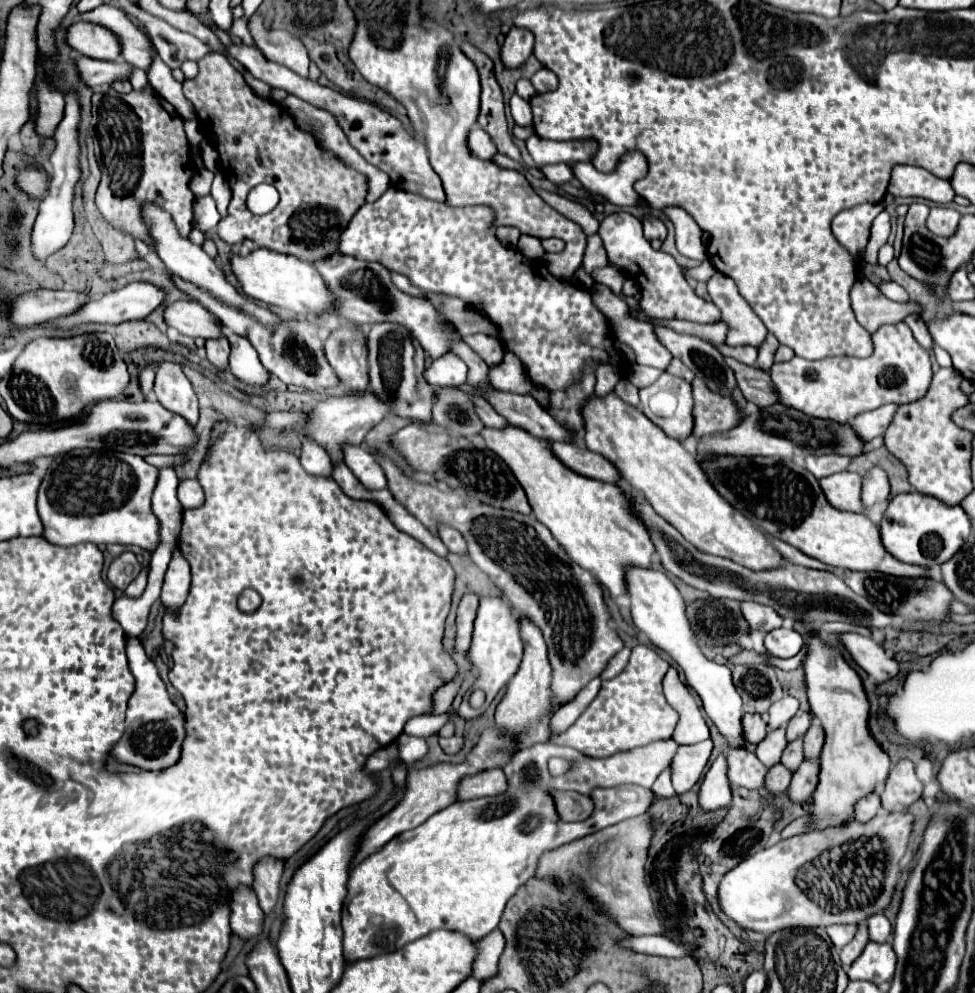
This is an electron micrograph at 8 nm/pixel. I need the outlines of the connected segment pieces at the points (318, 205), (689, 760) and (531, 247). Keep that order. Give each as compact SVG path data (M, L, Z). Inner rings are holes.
M209 54L197 64L199 74L183 82L183 94L193 104L209 140L213 132L221 174L233 192L229 216L217 226L219 236L229 244L249 238L261 248L291 254L307 262L335 254L341 230L357 208L365 204L367 178L333 152L321 148L315 136L301 130L277 102L257 96L223 54ZM261 182L273 184L281 200L269 214L255 216L247 210L245 200L249 190Z
M705 740L699 744L685 746L685 750L677 750L675 758L671 760L671 782L677 794L689 792L701 778L709 756L711 756L713 742Z
M521 234L519 238L519 244L517 244L517 250L523 252L527 258L543 258L539 256L539 238L533 238L533 236L525 236Z

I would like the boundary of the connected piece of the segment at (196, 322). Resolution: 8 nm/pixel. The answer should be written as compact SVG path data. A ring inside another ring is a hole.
M175 300L165 306L163 312L165 324L177 328L181 334L191 338L213 338L223 334L217 318L211 312L205 312L195 300Z

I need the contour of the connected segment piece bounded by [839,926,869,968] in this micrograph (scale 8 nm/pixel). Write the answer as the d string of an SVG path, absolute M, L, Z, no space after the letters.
M859 928L857 930L857 936L839 952L839 956L841 956L841 964L843 964L843 968L847 968L847 966L851 966L859 956L861 956L861 952L863 952L863 948L865 948L865 944L869 942L869 936L867 936L867 928Z

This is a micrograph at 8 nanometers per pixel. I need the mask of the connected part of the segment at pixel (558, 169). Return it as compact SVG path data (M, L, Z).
M549 164L549 166L543 166L541 172L545 174L547 180L551 180L555 184L563 184L563 182L569 182L573 178L567 164Z

